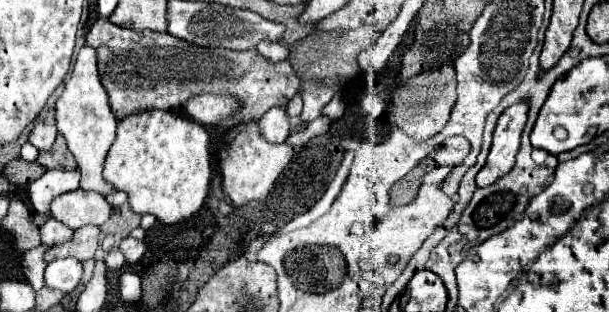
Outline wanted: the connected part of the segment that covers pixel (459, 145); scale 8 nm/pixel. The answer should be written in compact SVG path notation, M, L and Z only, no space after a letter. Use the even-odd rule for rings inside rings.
M449 137L435 153L435 161L439 167L457 167L471 151L471 145L463 137Z

